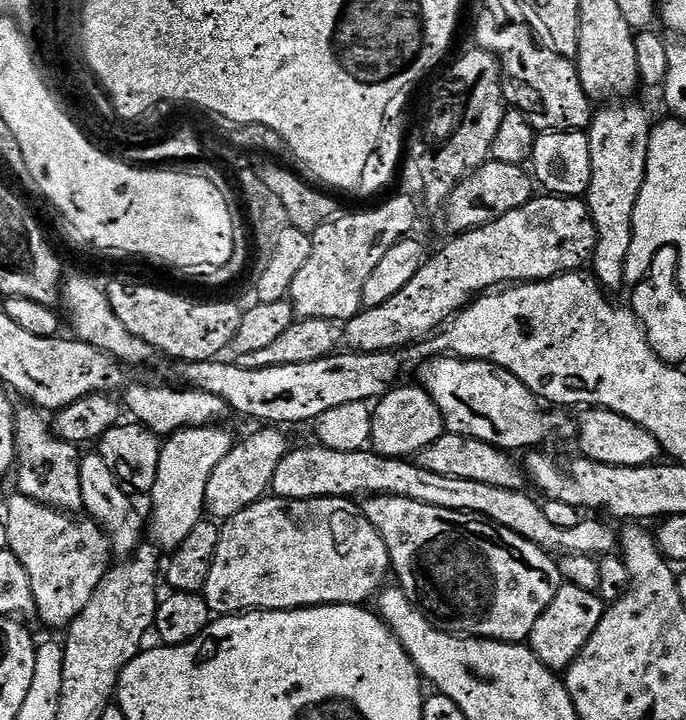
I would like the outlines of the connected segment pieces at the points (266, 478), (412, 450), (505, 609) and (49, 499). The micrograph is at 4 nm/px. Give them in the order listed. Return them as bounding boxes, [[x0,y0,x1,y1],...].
[[204,426,290,521],[371,386,444,458],[363,496,562,644],[14,406,83,514]]

